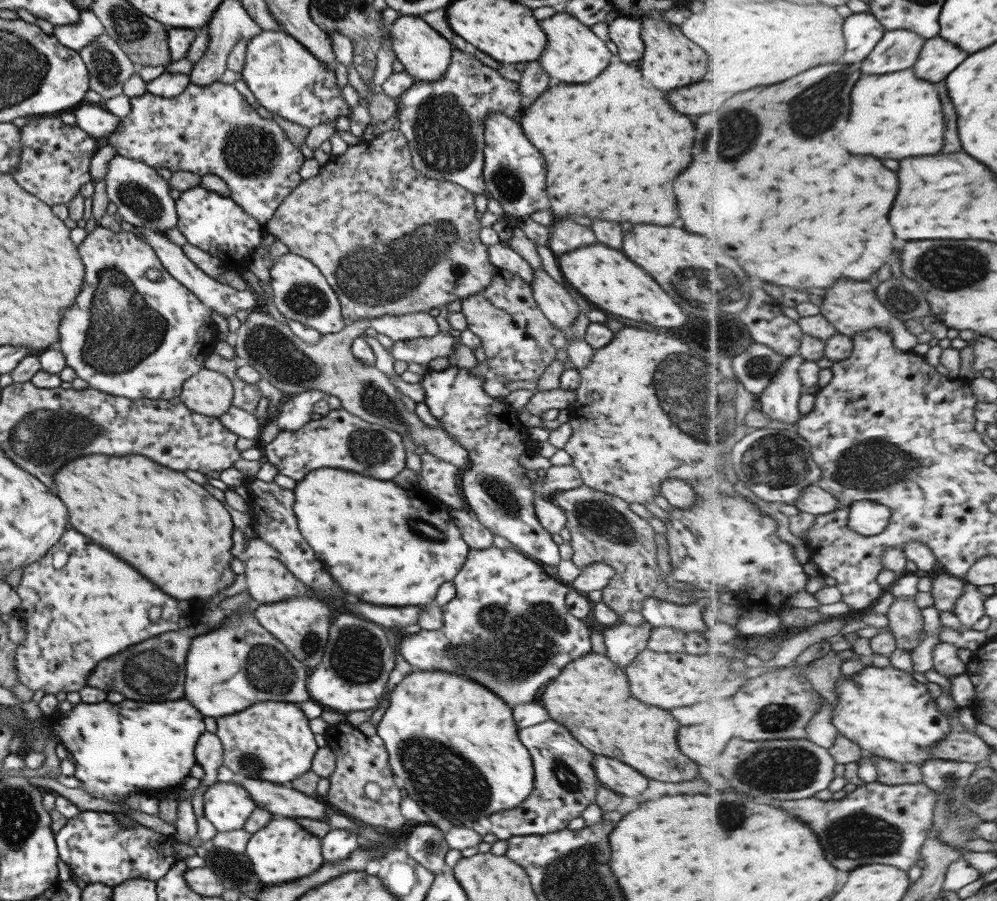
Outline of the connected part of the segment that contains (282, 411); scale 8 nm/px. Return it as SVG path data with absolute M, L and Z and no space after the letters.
M315 389L292 395L278 408L275 418L277 428L280 431L292 431L301 428L310 418L313 405L323 398L325 394Z

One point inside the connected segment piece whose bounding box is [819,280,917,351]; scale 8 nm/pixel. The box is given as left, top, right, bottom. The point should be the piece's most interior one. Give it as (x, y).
(852, 307)

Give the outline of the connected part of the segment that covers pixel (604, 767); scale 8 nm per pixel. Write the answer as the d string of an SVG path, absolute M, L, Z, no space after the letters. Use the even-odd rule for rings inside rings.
M594 754L592 767L601 786L616 792L615 794L635 798L647 788L647 778L635 772L633 768L621 764L619 760Z

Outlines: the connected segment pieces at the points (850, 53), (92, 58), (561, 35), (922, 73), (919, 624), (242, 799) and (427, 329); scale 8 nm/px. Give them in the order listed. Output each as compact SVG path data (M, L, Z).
M870 11L852 13L844 20L846 52L839 62L861 64L883 40L886 28Z
M104 32L78 54L87 68L89 90L97 92L103 101L121 95L123 83L138 69L117 47L115 37Z
M558 9L555 16L541 20L539 26L547 36L547 46L541 52L539 64L557 82L565 82L565 84L589 82L613 60L604 42L599 40L588 26L581 24L561 9Z
M945 38L927 39L921 56L915 63L915 73L923 80L941 82L945 80L961 62L967 60L967 52L951 44Z
M899 596L894 598L894 603L888 609L886 616L897 639L898 648L910 654L923 639L920 638L920 634L923 632L925 622L921 616L921 608L917 606L915 600Z
M220 782L208 786L203 793L202 811L204 817L215 827L216 832L229 832L243 828L251 810L255 808L253 800L244 788L235 782Z
M427 312L382 315L369 320L370 326L375 332L388 336L393 342L431 337L438 333L435 318Z

